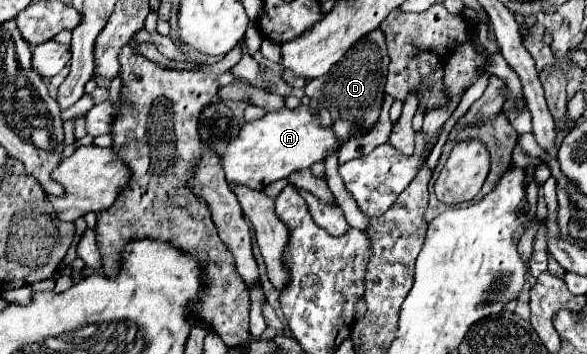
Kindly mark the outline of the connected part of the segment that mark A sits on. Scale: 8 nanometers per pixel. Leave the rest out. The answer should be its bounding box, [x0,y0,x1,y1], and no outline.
[221,105,339,191]

